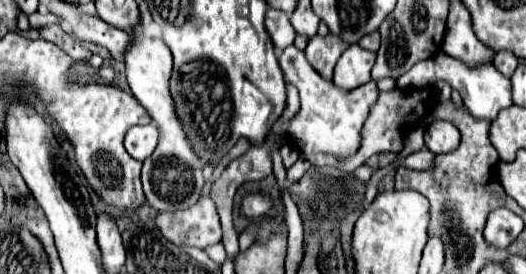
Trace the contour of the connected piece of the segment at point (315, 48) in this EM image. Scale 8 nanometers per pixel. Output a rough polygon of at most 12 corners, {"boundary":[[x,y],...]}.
{"boundary":[[315,35],[305,55],[327,79],[345,47],[343,39]]}

